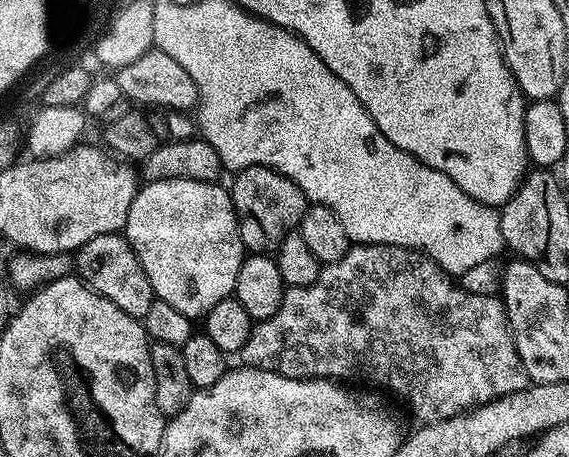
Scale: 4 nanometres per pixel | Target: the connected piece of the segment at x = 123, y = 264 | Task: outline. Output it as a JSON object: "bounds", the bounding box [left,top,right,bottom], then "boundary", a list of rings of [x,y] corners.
{"bounds":[76,233,156,319],"boundary":[[[121,233],[96,236],[96,240],[88,240],[76,252],[76,274],[90,289],[95,290],[104,300],[112,300],[120,312],[128,312],[128,316],[142,319],[148,316],[148,308],[156,301],[152,284],[148,284],[148,276],[144,276],[144,268]]]}

